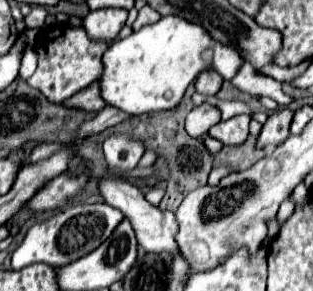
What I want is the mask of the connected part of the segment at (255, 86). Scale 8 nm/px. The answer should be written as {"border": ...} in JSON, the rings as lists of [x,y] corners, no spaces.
{"border":[[[244,62],[239,72],[232,78],[232,85],[252,96],[266,96],[275,100],[280,107],[290,104],[294,99],[282,91],[282,84],[272,78],[258,75],[255,68]]]}

